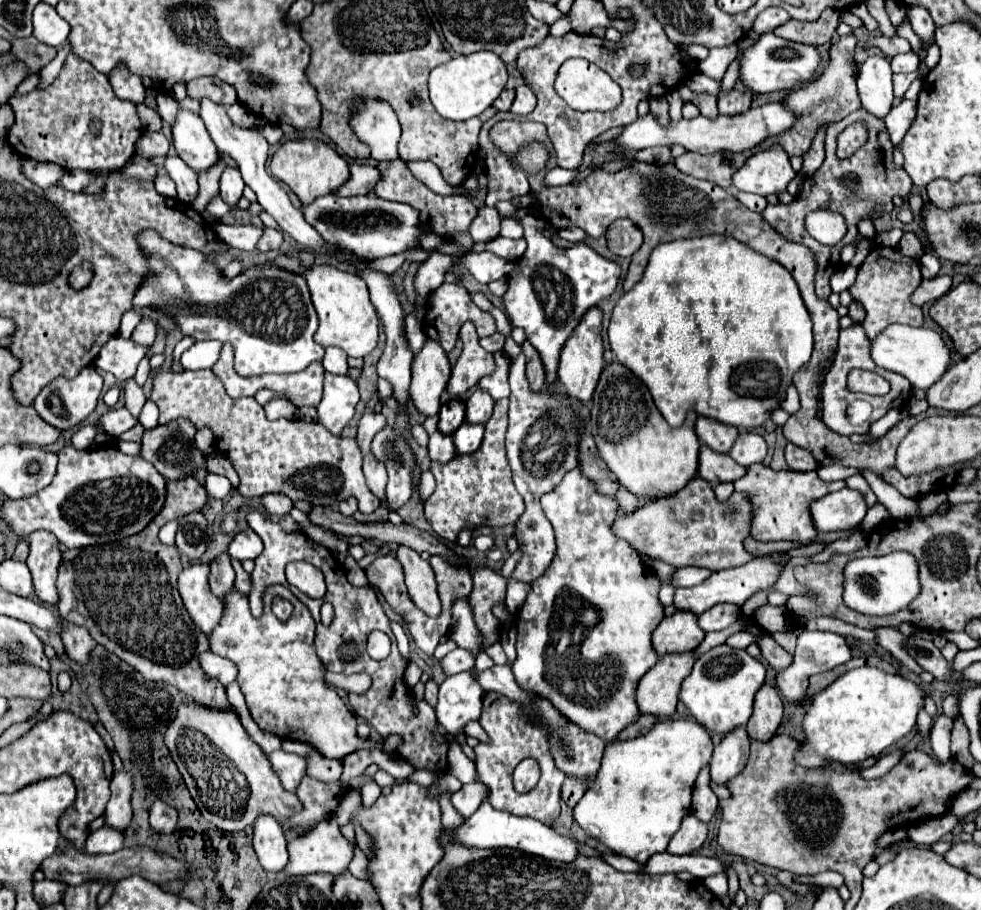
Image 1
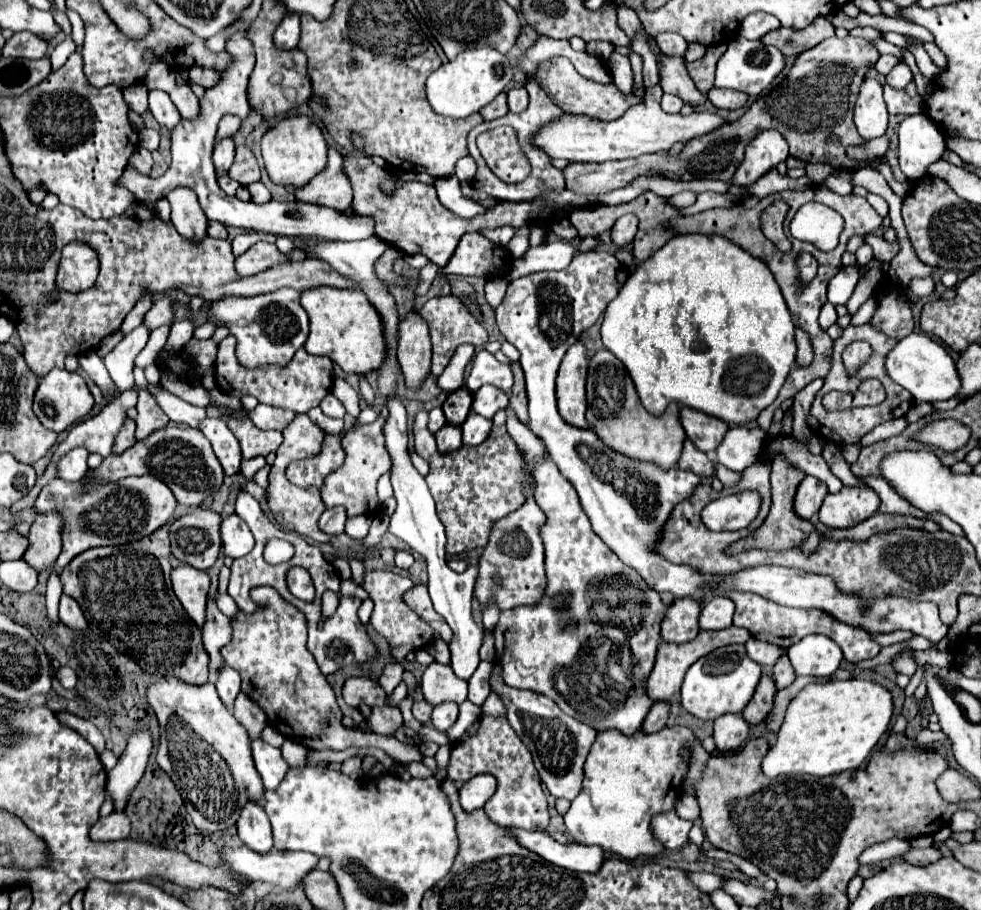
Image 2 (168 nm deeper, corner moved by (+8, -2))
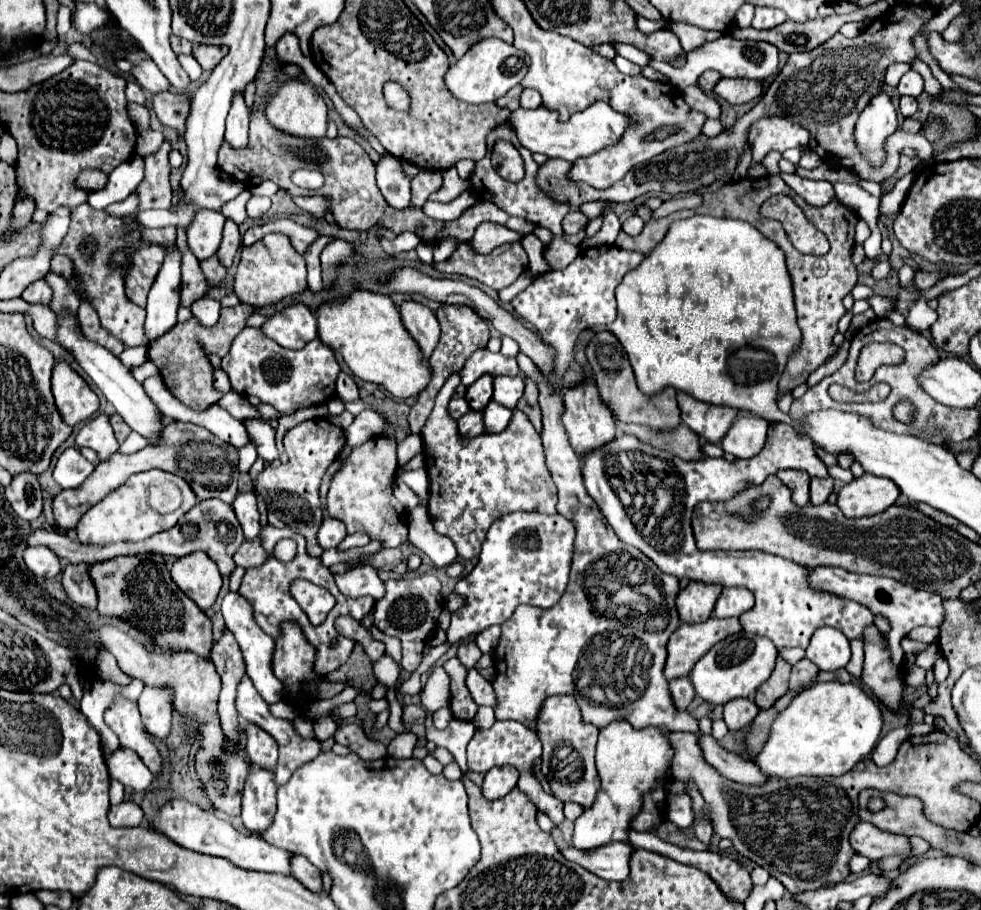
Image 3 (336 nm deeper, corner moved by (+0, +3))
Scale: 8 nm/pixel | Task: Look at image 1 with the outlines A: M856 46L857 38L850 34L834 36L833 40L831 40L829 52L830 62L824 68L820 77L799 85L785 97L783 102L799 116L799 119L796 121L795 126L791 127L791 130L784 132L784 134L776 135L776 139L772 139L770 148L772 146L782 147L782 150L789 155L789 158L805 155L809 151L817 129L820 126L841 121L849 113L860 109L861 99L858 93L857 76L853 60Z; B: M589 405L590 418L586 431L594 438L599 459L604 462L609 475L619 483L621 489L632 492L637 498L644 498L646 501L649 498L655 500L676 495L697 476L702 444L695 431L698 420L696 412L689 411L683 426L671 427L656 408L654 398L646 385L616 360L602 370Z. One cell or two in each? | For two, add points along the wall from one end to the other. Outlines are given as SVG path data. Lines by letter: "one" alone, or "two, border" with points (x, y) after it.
A: one
B: one

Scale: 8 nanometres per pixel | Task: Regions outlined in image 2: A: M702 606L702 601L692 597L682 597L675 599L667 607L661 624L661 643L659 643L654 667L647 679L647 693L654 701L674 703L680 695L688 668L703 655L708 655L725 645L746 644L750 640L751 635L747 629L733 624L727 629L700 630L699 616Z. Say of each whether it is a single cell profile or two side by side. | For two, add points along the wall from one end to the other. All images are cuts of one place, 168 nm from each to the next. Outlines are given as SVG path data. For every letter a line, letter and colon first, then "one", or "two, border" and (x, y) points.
A: two, border (699, 629), (697, 635), (690, 640), (683, 642), (661, 640)

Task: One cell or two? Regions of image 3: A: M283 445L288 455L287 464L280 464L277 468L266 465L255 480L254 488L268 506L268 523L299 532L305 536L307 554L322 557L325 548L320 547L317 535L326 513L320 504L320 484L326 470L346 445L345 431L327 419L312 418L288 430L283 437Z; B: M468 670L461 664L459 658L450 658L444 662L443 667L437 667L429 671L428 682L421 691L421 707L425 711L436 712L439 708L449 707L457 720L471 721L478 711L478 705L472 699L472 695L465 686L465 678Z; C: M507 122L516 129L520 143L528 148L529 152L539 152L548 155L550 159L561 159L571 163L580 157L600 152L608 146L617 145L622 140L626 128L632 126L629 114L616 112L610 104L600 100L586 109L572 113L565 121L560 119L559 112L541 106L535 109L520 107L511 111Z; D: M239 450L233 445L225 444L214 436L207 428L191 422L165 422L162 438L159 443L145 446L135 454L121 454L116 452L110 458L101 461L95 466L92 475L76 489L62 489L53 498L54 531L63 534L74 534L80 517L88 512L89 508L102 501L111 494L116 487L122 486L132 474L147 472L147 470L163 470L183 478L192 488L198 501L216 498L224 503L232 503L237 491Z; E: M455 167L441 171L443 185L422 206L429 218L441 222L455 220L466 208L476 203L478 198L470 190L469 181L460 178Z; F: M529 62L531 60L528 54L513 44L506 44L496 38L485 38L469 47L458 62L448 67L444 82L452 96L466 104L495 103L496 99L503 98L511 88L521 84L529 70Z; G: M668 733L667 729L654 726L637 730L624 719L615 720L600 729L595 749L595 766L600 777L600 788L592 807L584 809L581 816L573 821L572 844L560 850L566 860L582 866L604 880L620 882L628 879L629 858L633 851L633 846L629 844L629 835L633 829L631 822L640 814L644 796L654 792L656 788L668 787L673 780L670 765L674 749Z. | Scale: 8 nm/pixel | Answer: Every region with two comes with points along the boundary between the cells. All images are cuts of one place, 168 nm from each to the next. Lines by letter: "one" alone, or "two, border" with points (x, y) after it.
A: one
B: two, border (443, 666), (449, 679), (449, 706)
C: one
D: one
E: two, border (469, 190), (465, 189), (447, 202), (428, 199)
F: one
G: two, border (628, 843), (612, 840), (589, 850), (580, 850), (571, 845)

